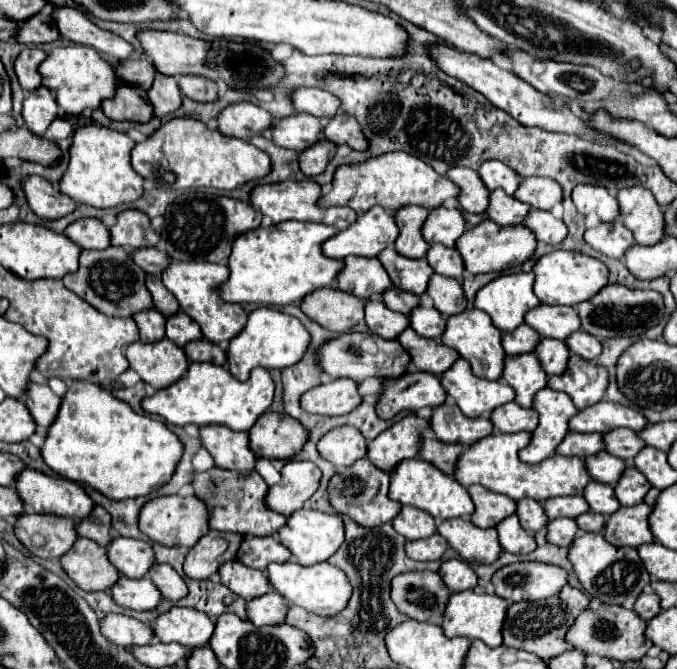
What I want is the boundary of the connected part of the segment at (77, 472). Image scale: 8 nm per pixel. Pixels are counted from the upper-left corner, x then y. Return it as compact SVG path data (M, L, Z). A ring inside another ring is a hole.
M73 381L65 397L61 399L61 407L55 421L47 429L47 437L41 447L41 457L57 475L77 483L85 483L103 493L105 497L119 501L149 495L153 489L165 485L173 475L173 467L177 465L181 451L181 441L173 431L167 429L165 423L149 415L135 413L127 403L115 399L109 391L101 389L95 383Z

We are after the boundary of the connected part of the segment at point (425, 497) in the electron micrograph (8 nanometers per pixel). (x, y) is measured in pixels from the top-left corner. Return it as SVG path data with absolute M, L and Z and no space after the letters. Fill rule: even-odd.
M403 459L393 467L391 485L389 485L389 499L399 501L401 505L415 505L431 513L435 519L451 519L451 517L467 517L469 511L475 509L469 493L461 487L453 477L441 473L437 467L423 459Z

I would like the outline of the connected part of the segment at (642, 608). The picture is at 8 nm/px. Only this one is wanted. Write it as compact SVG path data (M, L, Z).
M641 593L639 597L637 597L637 601L635 601L635 613L641 617L641 619L645 619L645 621L649 621L651 617L655 617L657 613L661 611L661 607L659 607L659 599L657 599L657 595L655 593Z

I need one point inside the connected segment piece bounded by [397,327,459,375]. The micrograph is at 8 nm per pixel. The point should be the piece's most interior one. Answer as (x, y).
(426, 354)

